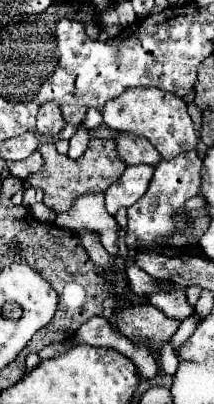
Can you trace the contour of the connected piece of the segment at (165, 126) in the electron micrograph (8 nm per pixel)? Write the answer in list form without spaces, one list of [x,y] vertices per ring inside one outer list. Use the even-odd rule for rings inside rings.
[[[127,89],[115,101],[109,101],[101,113],[105,125],[111,131],[145,137],[163,155],[163,159],[171,159],[183,151],[197,149],[197,133],[187,113],[187,105],[173,93],[159,93],[157,89]]]

